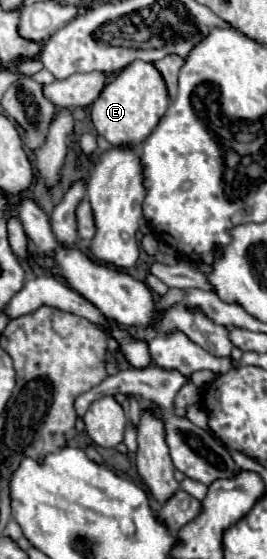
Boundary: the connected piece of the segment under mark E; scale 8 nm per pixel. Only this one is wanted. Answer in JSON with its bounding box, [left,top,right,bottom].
[91,60,169,148]

